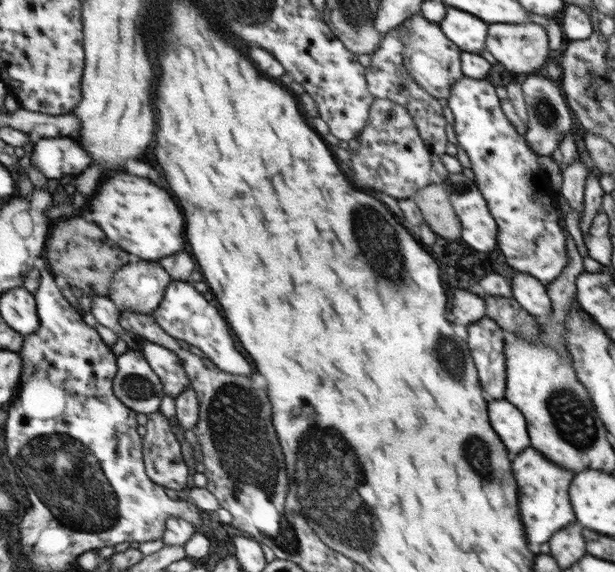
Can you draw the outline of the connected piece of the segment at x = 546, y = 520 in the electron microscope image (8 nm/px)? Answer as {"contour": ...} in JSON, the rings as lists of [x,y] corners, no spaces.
{"contour":[[[531,445],[511,459],[511,469],[518,486],[519,517],[525,528],[526,540],[530,544],[536,547],[547,542],[557,530],[575,522],[575,513],[569,498],[569,485],[574,477],[572,471],[544,458]]]}

